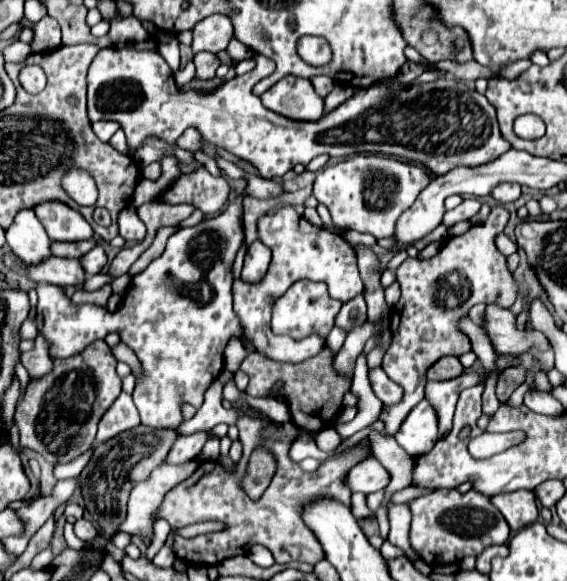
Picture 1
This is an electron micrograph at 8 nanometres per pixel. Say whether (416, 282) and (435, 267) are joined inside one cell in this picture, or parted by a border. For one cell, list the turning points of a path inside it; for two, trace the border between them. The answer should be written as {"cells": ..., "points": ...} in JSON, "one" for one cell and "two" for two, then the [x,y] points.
{"cells":"one","points":[[426,275]]}

